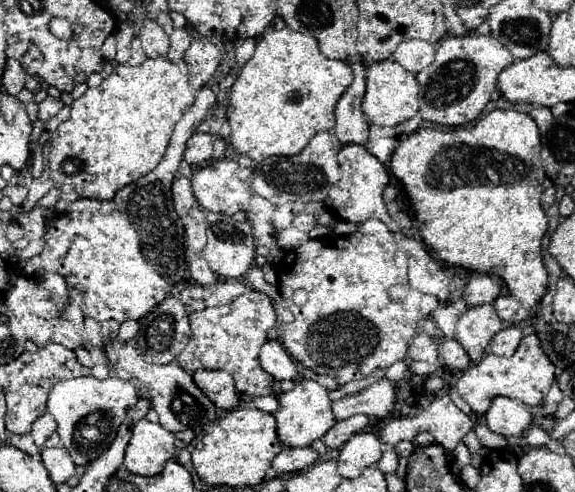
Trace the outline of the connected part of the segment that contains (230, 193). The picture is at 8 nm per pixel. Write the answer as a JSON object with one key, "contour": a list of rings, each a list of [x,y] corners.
{"contour":[[[219,159],[213,165],[201,167],[193,175],[193,193],[199,201],[199,205],[205,211],[219,211],[223,215],[235,215],[237,211],[247,211],[251,203],[251,183],[253,183],[253,171],[249,167],[239,165],[233,159]]]}

